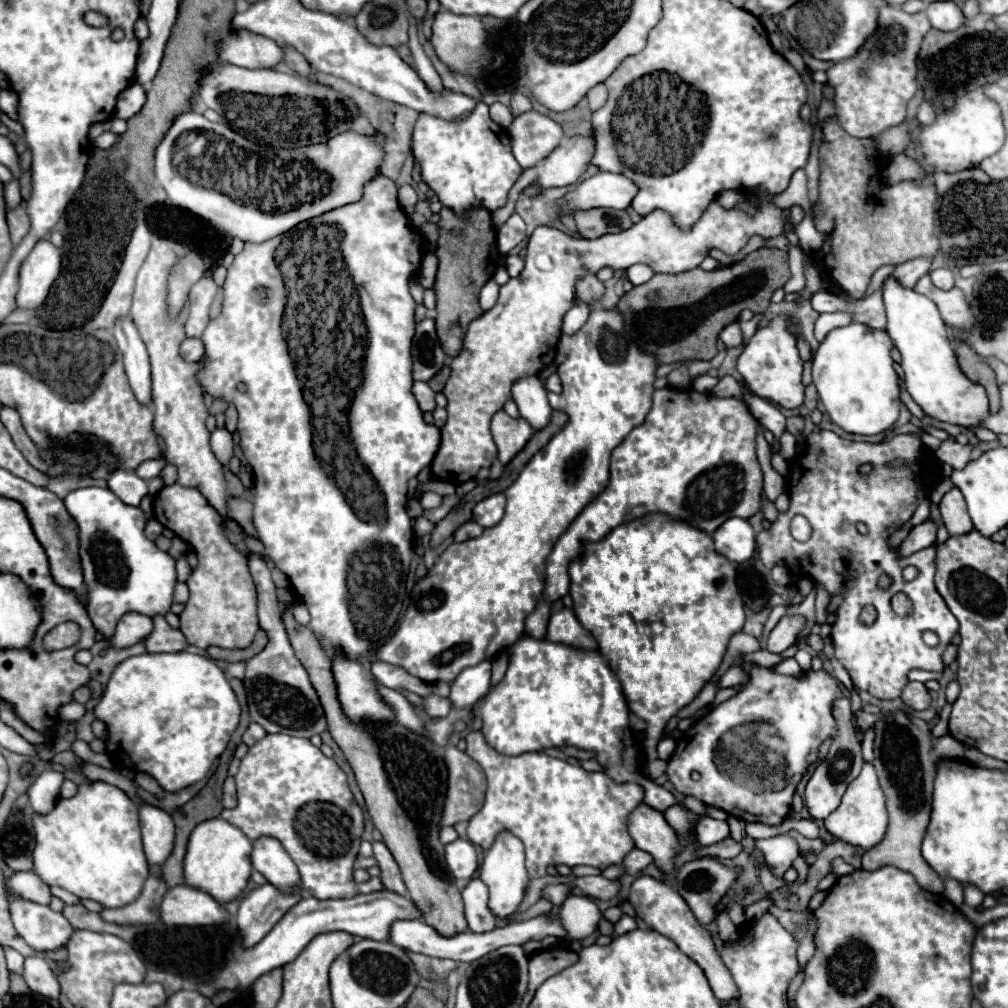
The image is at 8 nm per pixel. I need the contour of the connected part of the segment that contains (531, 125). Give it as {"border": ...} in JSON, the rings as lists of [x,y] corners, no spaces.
{"border":[[[535,110],[519,114],[507,132],[511,136],[513,154],[523,168],[531,168],[547,158],[563,138],[563,128]]]}

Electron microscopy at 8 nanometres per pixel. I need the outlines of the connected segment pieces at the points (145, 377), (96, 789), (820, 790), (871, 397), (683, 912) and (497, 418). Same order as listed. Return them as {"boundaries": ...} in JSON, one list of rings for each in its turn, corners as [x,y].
{"boundaries":[[[[121,318],[113,326],[115,340],[125,358],[125,372],[129,384],[141,404],[151,404],[151,368],[149,354],[135,328],[135,322],[129,318]]],[[[105,782],[81,784],[73,798],[61,798],[47,816],[33,814],[35,840],[33,870],[49,886],[61,886],[79,898],[91,898],[103,908],[135,902],[149,876],[141,846],[139,808],[129,796]]],[[[841,698],[835,702],[833,716],[837,722],[837,736],[833,738],[833,744],[831,744],[827,758],[823,762],[819,762],[813,776],[809,778],[807,790],[805,790],[805,804],[807,804],[813,820],[825,820],[841,804],[841,798],[843,798],[849,782],[859,776],[861,766],[863,766],[861,742],[855,736],[855,728],[853,728],[853,720],[851,720],[851,708],[849,708],[847,698]]],[[[851,322],[849,326],[831,330],[825,340],[819,344],[815,356],[813,356],[813,384],[817,386],[819,398],[831,416],[831,420],[841,426],[845,432],[853,434],[879,434],[889,430],[897,418],[899,418],[899,378],[893,370],[893,358],[891,358],[893,340],[887,334],[887,330],[873,330],[865,324]]],[[[639,876],[631,884],[629,902],[637,910],[639,918],[643,918],[659,934],[671,938],[691,960],[695,960],[703,968],[703,972],[705,972],[705,976],[709,980],[709,986],[711,986],[713,994],[717,996],[717,1000],[721,1004],[727,1004],[727,1002],[739,998],[739,990],[735,986],[735,980],[733,980],[729,968],[723,964],[723,960],[721,960],[721,956],[717,952],[717,946],[713,942],[713,936],[709,934],[709,930],[705,926],[701,926],[697,922],[697,918],[693,916],[689,904],[671,886],[663,884],[661,880],[655,880],[651,876]]],[[[499,410],[491,420],[491,434],[499,450],[499,460],[505,466],[527,444],[533,428],[525,418],[511,418],[505,410]]]]}

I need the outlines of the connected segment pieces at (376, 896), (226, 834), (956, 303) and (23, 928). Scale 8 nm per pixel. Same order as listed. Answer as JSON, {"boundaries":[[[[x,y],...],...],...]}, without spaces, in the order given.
{"boundaries":[[[[373,892],[373,894],[357,894],[349,900],[315,900],[313,896],[303,898],[297,902],[275,926],[273,930],[255,946],[249,950],[243,950],[233,962],[229,962],[223,972],[211,982],[211,984],[199,984],[197,990],[211,998],[219,988],[227,990],[245,990],[249,988],[261,974],[267,974],[275,968],[283,968],[299,952],[317,936],[323,932],[343,930],[359,938],[371,938],[371,940],[387,940],[387,932],[395,920],[407,920],[407,918],[419,918],[419,908],[415,908],[413,900],[407,896],[399,896],[395,892]]],[[[221,816],[205,820],[191,832],[191,838],[187,844],[185,882],[193,888],[199,888],[211,894],[217,902],[229,902],[237,898],[249,882],[251,850],[253,850],[253,842],[237,826],[229,824]]],[[[923,276],[923,280],[919,280],[915,290],[929,296],[937,304],[937,308],[939,308],[947,326],[957,328],[957,330],[965,330],[965,332],[973,330],[975,318],[973,318],[969,302],[965,298],[965,292],[961,288],[941,290],[941,288],[933,286],[929,276]]],[[[7,878],[3,880],[3,888],[9,900],[9,912],[11,912],[15,930],[21,938],[25,938],[25,942],[31,948],[49,952],[69,942],[73,928],[61,912],[53,912],[49,906],[41,906],[19,898],[7,886]]]]}

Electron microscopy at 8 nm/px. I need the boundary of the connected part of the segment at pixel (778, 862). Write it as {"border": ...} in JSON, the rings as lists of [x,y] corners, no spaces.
{"border":[[[775,836],[769,840],[757,840],[757,842],[761,842],[761,852],[765,856],[765,862],[779,878],[783,876],[785,870],[791,868],[791,862],[799,856],[797,842],[787,836]]]}

